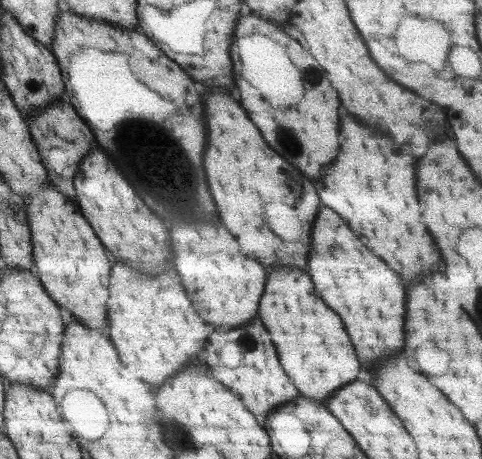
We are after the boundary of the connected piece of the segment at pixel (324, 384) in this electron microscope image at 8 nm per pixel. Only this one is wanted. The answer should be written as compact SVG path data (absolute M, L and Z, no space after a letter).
M283 264L269 268L257 317L271 334L279 364L299 395L325 405L338 388L359 380L359 362L343 324L317 296L306 270Z

